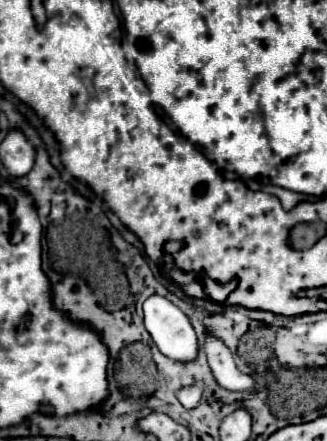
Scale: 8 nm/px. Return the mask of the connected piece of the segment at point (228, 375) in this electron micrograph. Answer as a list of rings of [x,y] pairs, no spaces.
[[[205,330],[205,340],[203,340],[203,350],[207,354],[211,372],[215,380],[227,388],[227,390],[253,390],[253,378],[247,374],[241,374],[235,366],[231,350],[223,344],[221,338],[213,336],[209,330]]]

